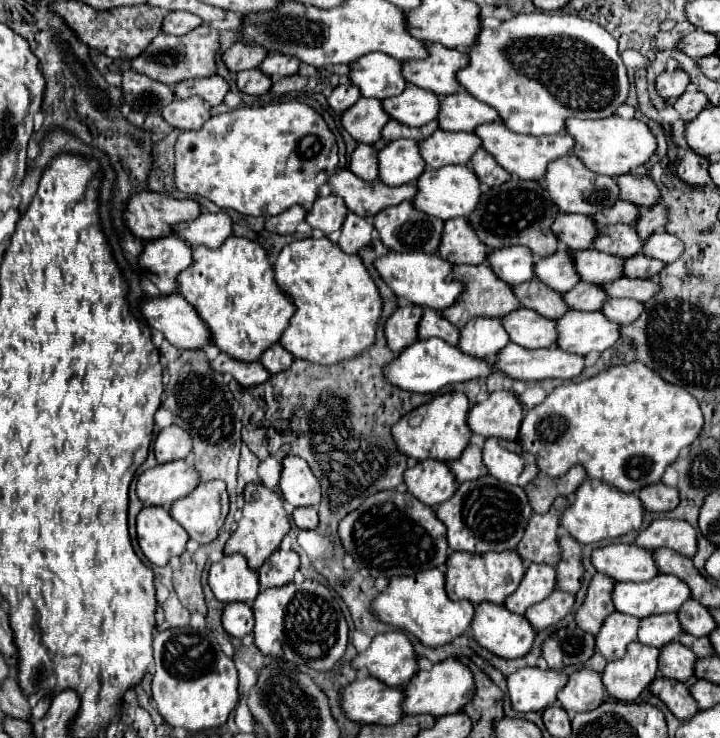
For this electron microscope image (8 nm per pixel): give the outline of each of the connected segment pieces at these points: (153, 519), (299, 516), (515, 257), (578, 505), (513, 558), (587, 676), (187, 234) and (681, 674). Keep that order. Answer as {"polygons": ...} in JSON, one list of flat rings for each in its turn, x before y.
{"polygons":[[[143,507,137,515,137,541,143,555,153,565,167,565,173,555,185,551,189,535,185,529,171,519,163,507]],[[299,507,293,513,293,521,299,529,315,529,319,523,319,515,313,507]],[[503,247,489,251,489,265,509,285,525,283,533,279,533,253,529,247]],[[585,479,583,485,575,491,575,499,569,509,565,509,561,517,561,527,569,531,579,543,595,543,601,539,615,539,629,531,635,531,643,523,645,509,641,499,635,493,617,491,617,487,609,487,609,483,601,483,595,479]],[[503,551,503,553,489,553,489,555,451,553,447,559,445,591,453,601,467,599,475,605,481,601,491,601,501,605,519,587,523,575,525,575,525,565,517,555,517,551]],[[587,667,571,673,557,699,567,713,595,711,607,699,605,685,601,683,601,673]],[[203,213,195,221,175,225,177,235,181,235,191,247,221,247,229,235,233,235,233,221,227,213]],[[673,641,661,649,659,671,663,677,689,681,695,675,695,663,697,657,693,655,693,651,689,651,689,647,681,645,679,641]]]}

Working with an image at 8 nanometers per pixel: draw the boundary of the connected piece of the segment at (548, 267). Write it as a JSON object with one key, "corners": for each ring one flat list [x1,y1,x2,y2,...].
{"corners":[[561,247,557,253,539,259,535,263,535,277,555,291,571,291,581,279,577,279,577,269,573,267,573,251]]}

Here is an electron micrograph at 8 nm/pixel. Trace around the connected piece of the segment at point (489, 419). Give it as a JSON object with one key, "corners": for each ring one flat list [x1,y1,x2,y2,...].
{"corners":[[495,391,487,401,473,405,469,413,469,427,473,433,487,437,501,437,515,441,523,419,523,407,513,391]]}

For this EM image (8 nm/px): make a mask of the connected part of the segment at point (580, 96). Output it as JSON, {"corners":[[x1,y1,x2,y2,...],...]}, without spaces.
{"corners":[[515,15,497,29,483,29,469,57,469,65,457,73,461,87,497,109,505,125,523,135,563,133,569,117,609,117,629,95,617,41,599,23,575,15]]}

